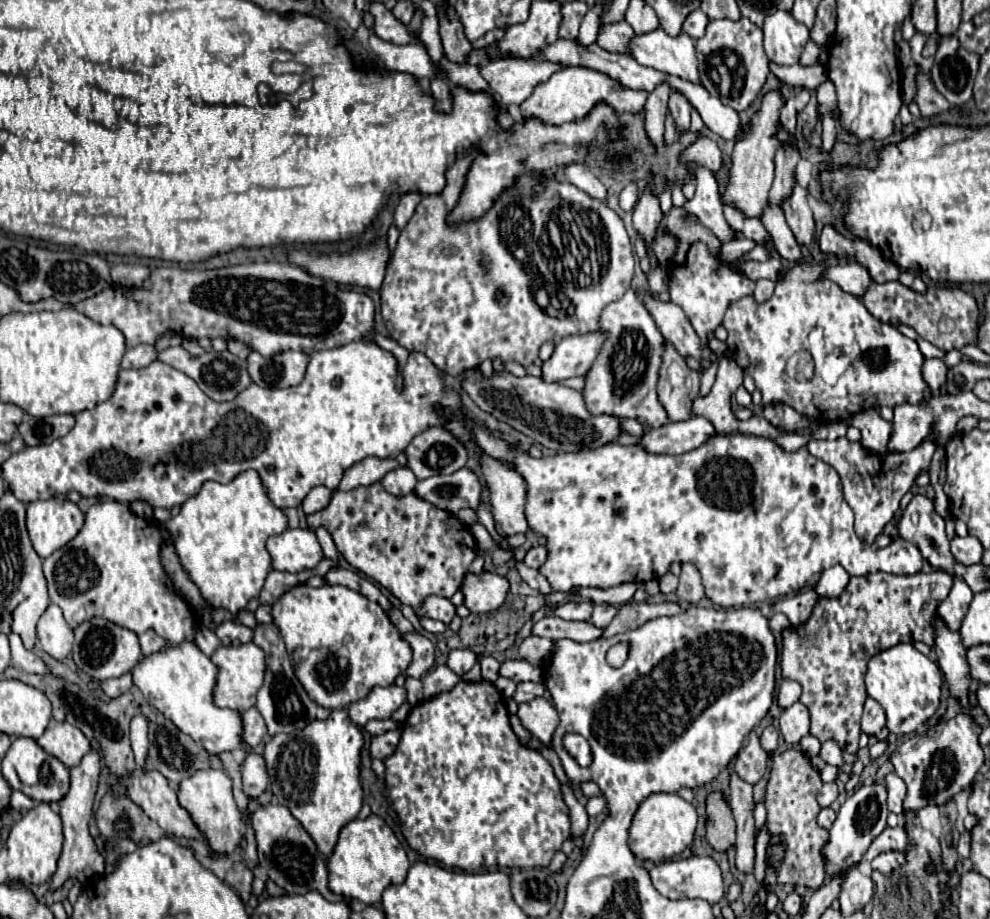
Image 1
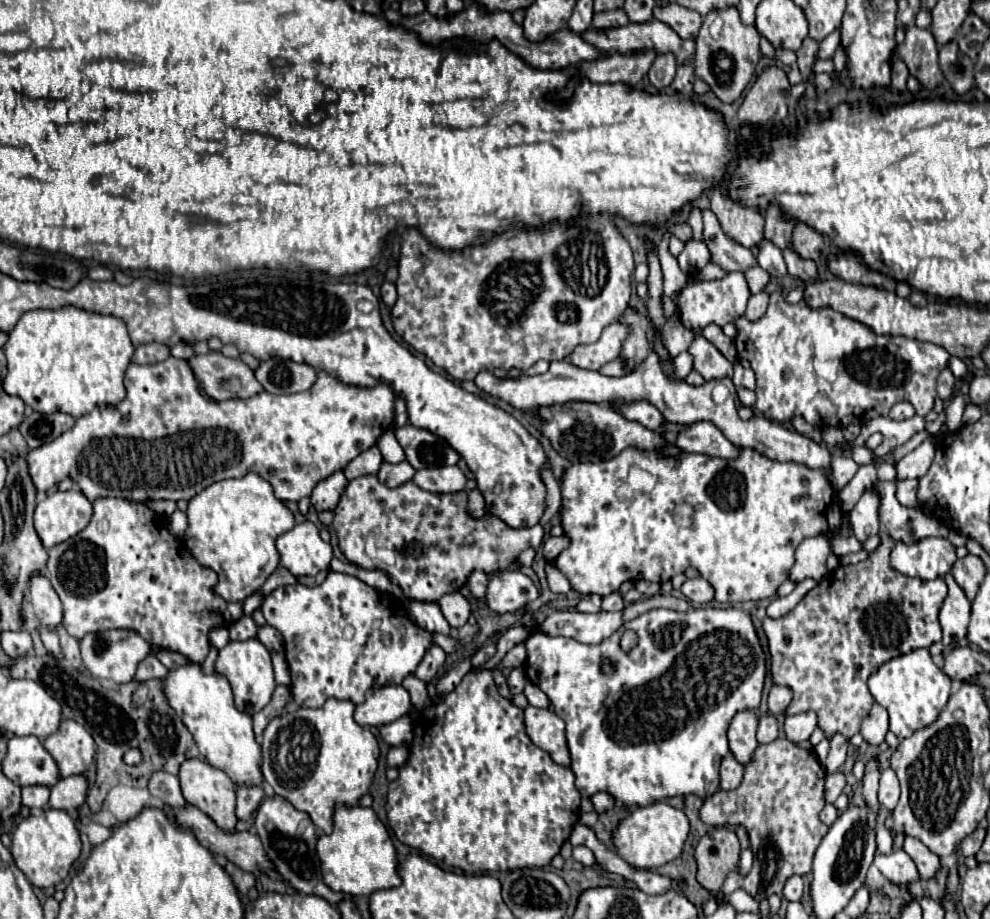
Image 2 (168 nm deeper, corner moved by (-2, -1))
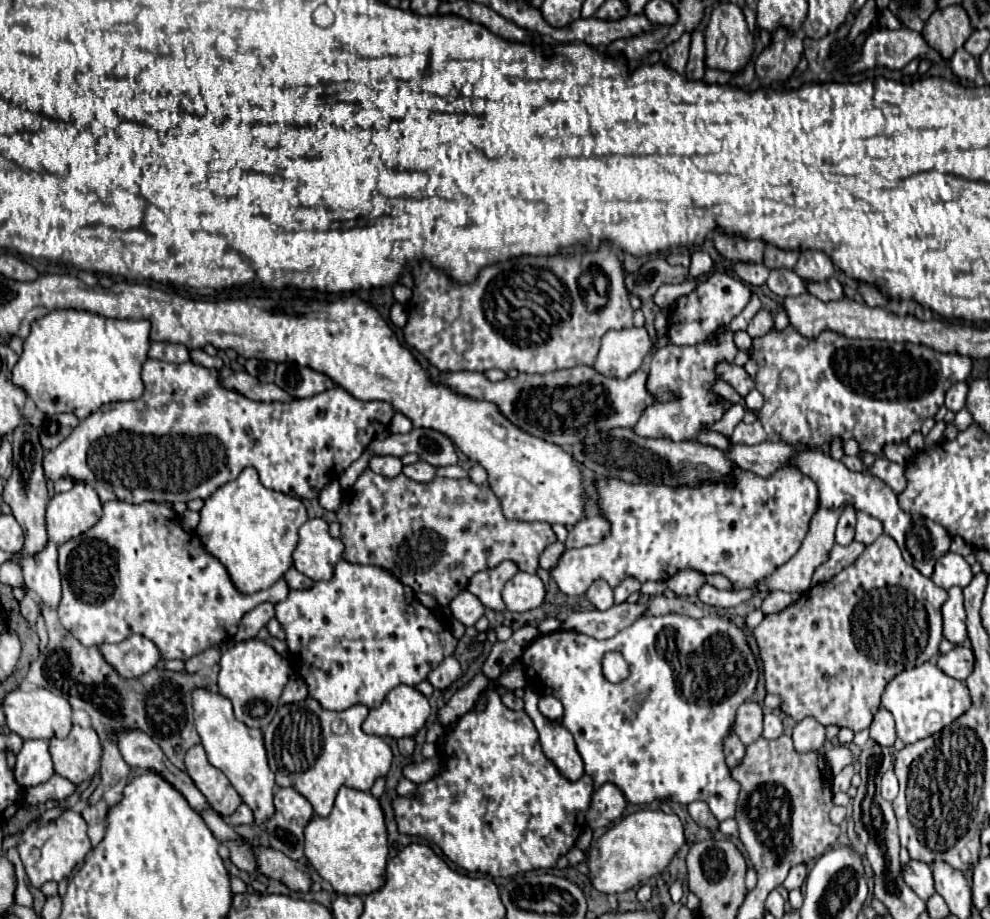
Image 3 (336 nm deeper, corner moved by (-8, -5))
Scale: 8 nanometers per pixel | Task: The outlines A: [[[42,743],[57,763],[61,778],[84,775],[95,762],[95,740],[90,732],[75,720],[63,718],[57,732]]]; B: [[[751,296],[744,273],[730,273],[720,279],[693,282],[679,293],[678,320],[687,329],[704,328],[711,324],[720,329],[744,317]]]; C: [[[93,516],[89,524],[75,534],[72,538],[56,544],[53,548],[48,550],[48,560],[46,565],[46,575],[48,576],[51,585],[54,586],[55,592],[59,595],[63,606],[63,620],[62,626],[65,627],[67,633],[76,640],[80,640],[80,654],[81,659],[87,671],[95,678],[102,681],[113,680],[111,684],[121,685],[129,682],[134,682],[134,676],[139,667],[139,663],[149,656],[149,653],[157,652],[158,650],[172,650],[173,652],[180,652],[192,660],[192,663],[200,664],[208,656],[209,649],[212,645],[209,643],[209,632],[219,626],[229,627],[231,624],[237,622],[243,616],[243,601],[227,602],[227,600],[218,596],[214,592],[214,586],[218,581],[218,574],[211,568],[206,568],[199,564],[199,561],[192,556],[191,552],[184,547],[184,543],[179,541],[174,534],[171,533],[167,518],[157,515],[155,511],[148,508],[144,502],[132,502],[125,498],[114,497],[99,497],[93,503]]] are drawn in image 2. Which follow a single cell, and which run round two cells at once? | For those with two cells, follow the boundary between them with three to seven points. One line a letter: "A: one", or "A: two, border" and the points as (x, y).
A: one
B: one
C: two, border (80, 641), (89, 632), (113, 628), (133, 629), (150, 645), (153, 651)

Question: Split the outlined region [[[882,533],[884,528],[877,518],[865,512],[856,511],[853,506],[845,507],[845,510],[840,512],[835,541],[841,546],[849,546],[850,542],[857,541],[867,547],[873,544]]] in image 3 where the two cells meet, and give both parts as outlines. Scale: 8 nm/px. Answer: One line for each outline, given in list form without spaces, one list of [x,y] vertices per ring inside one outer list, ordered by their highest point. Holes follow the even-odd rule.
[[[845,507],[840,512],[840,518],[837,523],[835,541],[841,546],[849,546],[854,541],[856,534],[856,510],[855,507]]]
[[[856,511],[854,541],[861,542],[861,544],[867,547],[873,544],[882,533],[884,533],[884,528],[881,525],[881,521],[865,512]]]

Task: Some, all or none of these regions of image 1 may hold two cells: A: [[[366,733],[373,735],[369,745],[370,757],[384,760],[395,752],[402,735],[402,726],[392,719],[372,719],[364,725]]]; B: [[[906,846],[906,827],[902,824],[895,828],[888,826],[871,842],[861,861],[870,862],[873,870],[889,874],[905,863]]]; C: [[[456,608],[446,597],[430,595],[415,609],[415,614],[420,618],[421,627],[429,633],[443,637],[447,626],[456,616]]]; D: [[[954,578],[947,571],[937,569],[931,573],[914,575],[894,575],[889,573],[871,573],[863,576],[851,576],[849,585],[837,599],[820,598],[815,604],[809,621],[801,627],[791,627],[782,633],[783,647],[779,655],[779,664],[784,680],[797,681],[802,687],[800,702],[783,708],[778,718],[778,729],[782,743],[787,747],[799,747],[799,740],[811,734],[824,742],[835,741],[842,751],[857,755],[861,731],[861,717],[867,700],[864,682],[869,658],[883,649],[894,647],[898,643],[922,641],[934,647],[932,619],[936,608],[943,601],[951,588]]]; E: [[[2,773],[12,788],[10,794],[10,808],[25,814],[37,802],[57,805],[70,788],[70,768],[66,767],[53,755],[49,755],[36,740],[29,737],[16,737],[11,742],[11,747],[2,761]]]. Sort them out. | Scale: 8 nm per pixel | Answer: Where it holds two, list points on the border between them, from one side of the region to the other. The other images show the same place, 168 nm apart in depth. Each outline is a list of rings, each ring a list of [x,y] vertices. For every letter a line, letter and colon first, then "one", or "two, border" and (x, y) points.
A: two, border (400, 725), (395, 725), (385, 732), (373, 736)
B: two, border (903, 852), (895, 849), (887, 850), (880, 852), (869, 861)
C: two, border (420, 618), (422, 616), (435, 618), (447, 625)
D: two, border (799, 702), (808, 710), (810, 733)
E: two, border (12, 790), (16, 788), (36, 802)

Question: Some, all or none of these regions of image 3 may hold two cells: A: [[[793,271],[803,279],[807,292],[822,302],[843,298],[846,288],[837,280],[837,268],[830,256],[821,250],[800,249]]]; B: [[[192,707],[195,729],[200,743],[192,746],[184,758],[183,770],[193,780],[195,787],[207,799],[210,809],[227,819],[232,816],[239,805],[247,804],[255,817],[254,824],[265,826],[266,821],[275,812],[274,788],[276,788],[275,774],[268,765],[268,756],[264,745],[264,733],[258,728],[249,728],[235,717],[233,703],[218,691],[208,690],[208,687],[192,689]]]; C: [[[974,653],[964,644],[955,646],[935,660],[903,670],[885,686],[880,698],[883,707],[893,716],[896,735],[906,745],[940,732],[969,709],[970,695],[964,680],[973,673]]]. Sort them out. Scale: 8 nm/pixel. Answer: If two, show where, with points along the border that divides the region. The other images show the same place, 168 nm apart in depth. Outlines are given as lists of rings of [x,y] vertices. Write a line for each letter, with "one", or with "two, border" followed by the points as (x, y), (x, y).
A: two, border (835, 275), (823, 281), (804, 281)
B: two, border (200, 742), (208, 761), (227, 778), (243, 802)
C: two, border (935, 660), (935, 664), (948, 675), (963, 681)

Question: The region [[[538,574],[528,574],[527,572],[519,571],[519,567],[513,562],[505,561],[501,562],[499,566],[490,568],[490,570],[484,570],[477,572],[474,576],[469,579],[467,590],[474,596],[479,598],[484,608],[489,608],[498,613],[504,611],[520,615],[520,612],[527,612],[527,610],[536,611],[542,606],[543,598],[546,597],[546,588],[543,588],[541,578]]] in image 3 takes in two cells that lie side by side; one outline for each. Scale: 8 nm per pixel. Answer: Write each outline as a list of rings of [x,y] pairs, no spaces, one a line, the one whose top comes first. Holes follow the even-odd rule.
[[[501,562],[499,566],[490,568],[490,570],[477,572],[469,579],[466,589],[479,598],[484,608],[501,613],[505,609],[501,597],[502,588],[517,571],[519,567],[513,562]]]
[[[517,571],[515,576],[505,583],[501,597],[506,610],[517,615],[533,608],[539,610],[547,591],[543,588],[545,581],[541,581],[537,575]]]

